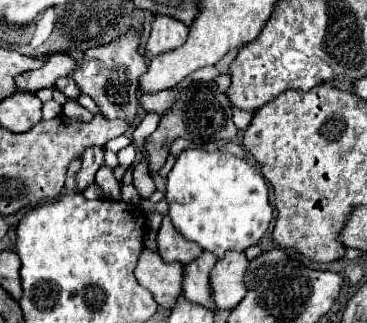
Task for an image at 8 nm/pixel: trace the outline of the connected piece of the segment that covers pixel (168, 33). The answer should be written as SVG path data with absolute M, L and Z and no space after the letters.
M155 16L153 30L147 40L147 52L153 56L159 56L163 52L175 50L183 46L187 36L189 36L189 28L183 22L171 16Z

